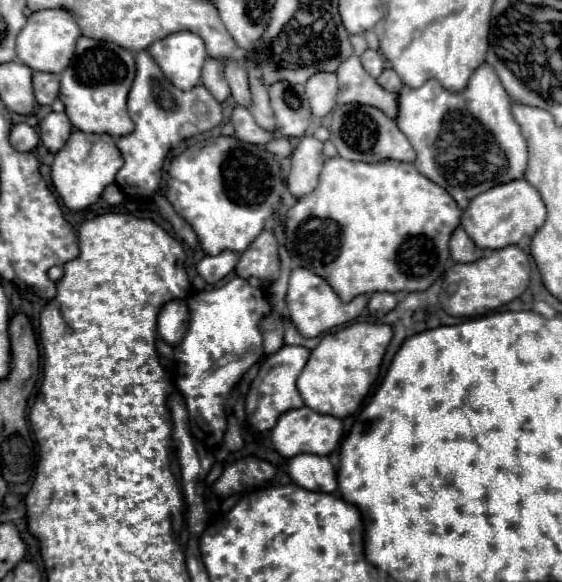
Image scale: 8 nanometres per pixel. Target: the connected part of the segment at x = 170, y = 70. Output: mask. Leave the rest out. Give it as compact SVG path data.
M190 31L172 33L152 43L148 53L164 71L166 79L182 91L188 91L200 83L200 69L208 57L204 41Z

